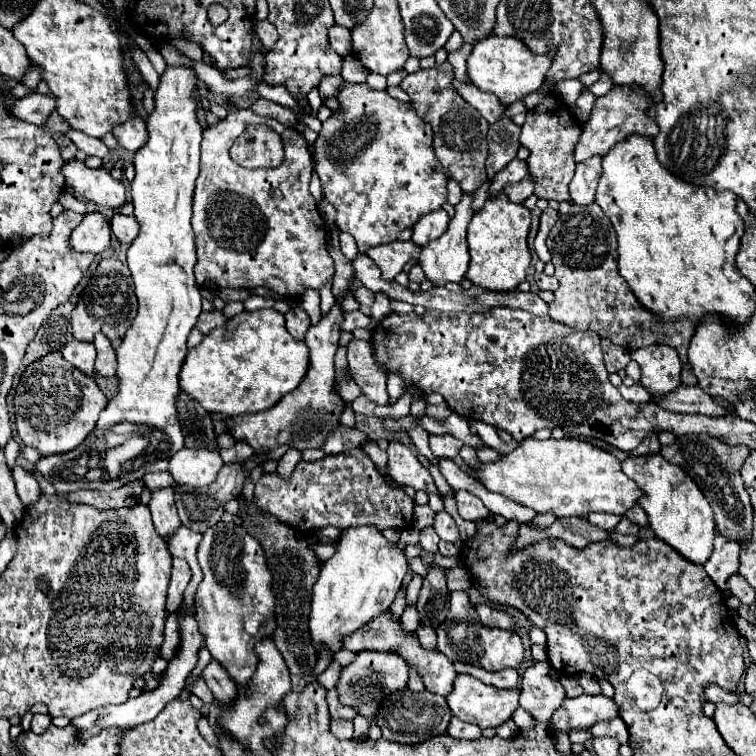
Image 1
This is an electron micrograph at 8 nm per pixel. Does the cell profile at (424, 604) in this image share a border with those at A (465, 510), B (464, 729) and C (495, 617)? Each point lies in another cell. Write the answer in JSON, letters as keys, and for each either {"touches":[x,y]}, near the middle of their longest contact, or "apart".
{"A":"apart","B":"apart","C":"apart"}

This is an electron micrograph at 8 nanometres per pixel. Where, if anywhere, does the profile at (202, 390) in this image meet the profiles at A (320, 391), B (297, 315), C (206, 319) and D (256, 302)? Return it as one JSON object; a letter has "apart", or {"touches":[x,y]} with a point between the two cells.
{"A":{"touches":[287,392]},"B":{"touches":[289,331]},"C":{"touches":[216,327]},"D":{"touches":[258,309]}}

